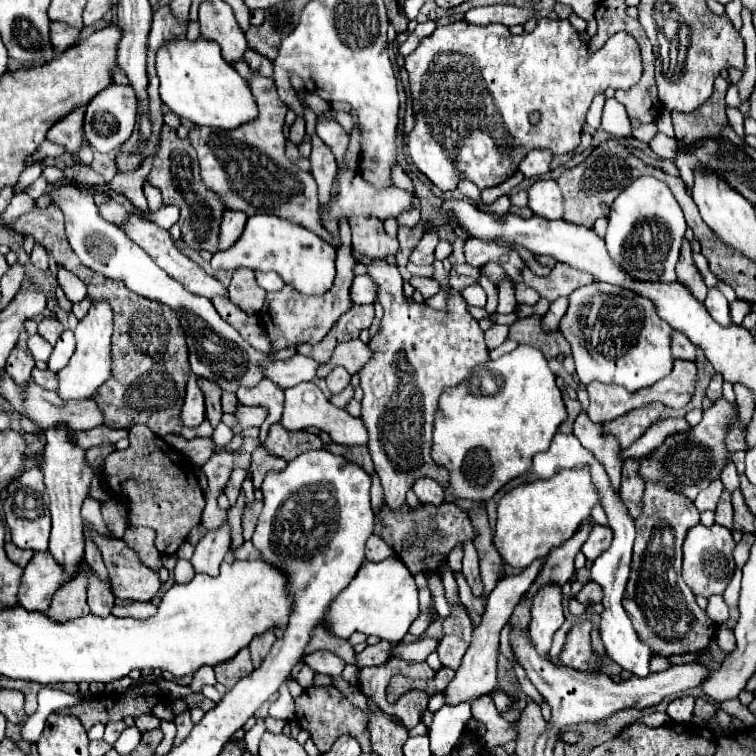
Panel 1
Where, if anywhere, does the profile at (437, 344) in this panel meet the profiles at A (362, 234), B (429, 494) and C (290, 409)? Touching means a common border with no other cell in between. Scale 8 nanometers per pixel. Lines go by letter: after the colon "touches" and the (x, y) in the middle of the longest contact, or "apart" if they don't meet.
A: touches (367, 255)
B: touches (430, 477)
C: touches (365, 428)

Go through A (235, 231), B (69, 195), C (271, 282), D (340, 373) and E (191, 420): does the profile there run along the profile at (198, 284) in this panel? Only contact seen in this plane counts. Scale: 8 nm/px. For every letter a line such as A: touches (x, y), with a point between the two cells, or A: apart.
A: apart
B: touches (164, 270)
C: apart
D: apart
E: apart

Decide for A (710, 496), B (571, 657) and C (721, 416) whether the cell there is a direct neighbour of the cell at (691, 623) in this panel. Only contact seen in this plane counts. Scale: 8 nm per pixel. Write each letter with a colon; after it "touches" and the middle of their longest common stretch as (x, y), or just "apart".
A: touches (695, 506)
B: apart
C: touches (670, 488)

